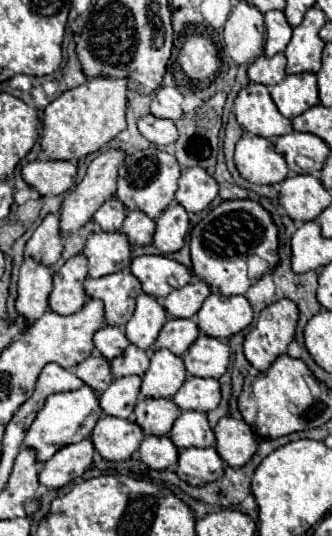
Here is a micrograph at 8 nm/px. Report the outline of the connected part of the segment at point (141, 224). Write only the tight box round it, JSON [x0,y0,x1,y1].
[120,211,156,245]

